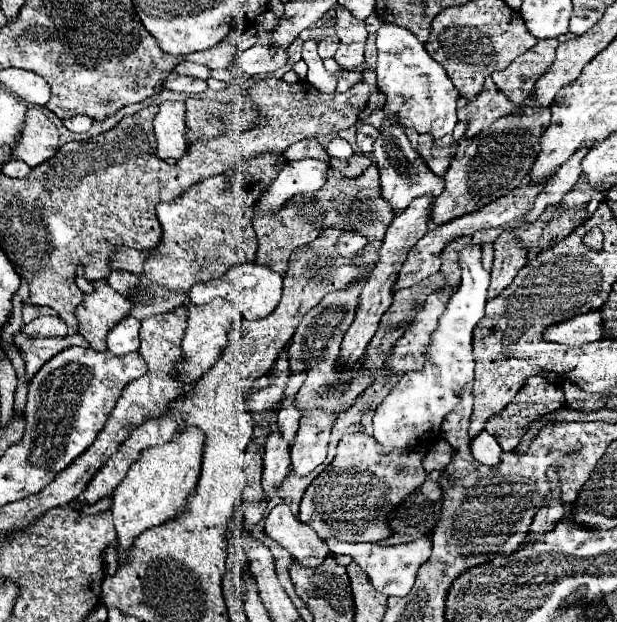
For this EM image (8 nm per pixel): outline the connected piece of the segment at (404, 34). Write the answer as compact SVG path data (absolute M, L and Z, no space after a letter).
M383 23L376 35L378 89L386 93L386 107L398 113L404 127L416 133L428 133L434 139L452 135L456 125L456 105L460 91L454 87L444 67L428 54L424 43L404 27Z

